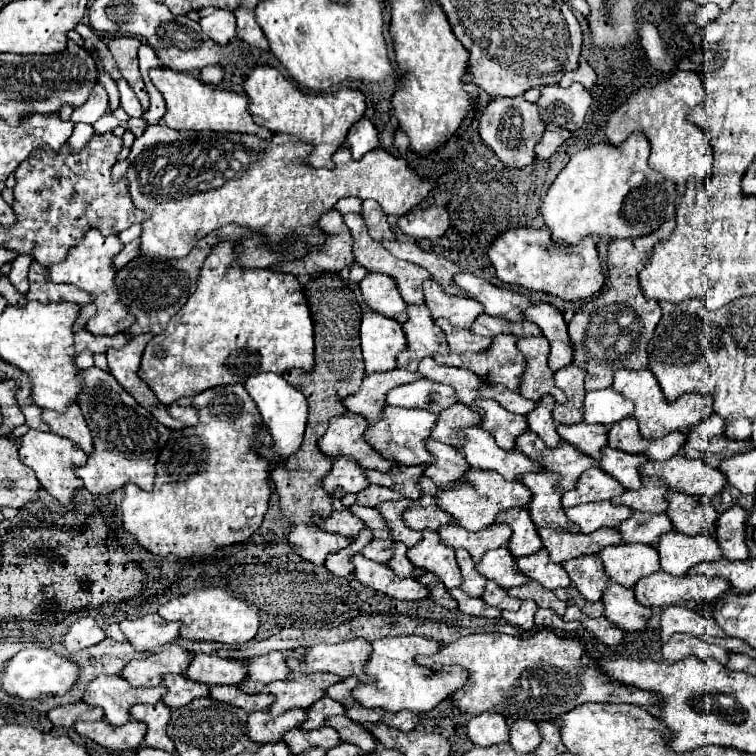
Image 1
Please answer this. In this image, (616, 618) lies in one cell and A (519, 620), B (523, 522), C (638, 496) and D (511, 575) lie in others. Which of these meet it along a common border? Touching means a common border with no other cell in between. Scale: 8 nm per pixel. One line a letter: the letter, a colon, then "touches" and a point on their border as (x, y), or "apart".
A: apart
B: apart
C: apart
D: apart

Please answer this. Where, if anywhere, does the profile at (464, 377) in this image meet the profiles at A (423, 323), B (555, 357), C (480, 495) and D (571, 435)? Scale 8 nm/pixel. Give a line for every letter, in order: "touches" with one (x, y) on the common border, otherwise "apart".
A: touches (421, 359)
B: apart
C: apart
D: apart

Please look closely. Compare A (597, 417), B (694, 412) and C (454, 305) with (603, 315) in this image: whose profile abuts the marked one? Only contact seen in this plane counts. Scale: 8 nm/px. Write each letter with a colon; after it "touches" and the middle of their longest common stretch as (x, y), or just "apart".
A: touches (599, 389)
B: touches (626, 368)
C: apart

